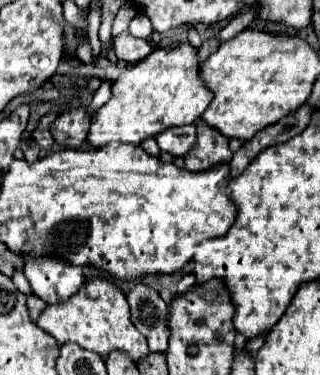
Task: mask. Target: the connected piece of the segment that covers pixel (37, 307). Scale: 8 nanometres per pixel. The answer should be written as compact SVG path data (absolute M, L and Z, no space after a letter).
M31 294L31 296L27 298L27 308L29 308L29 316L31 316L31 320L37 322L39 314L47 308L47 304L45 304L41 298L37 298L35 294Z

